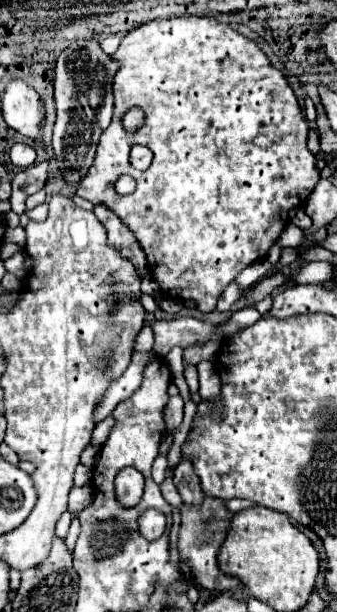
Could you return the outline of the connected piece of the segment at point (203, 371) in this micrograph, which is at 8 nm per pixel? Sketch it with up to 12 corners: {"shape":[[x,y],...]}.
{"shape":[[212,361],[198,363],[200,397],[218,401],[220,379]]}

